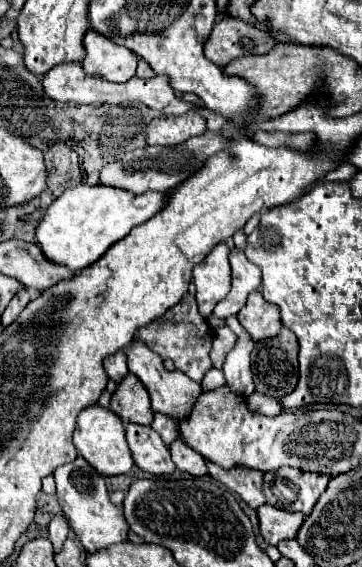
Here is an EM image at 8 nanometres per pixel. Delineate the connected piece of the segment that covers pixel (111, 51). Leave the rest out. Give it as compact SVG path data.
M96 30L86 32L84 50L86 58L82 60L82 68L90 76L100 76L108 82L126 82L136 74L138 56L126 46L106 40Z

